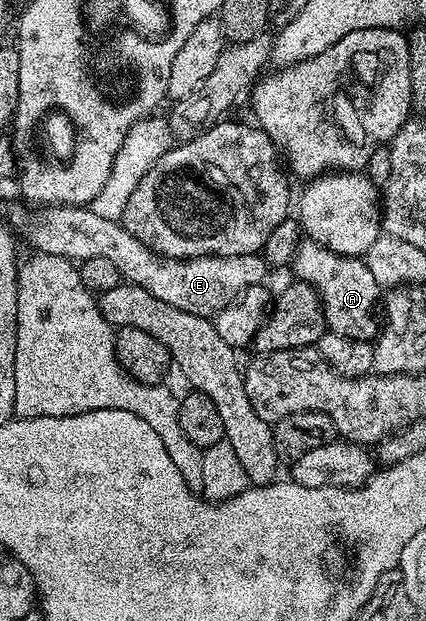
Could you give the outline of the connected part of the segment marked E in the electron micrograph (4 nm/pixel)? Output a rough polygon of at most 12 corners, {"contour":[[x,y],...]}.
{"contour":[[88,206],[39,207],[35,253],[108,258],[126,284],[214,318],[268,273],[257,252],[168,260]]}

